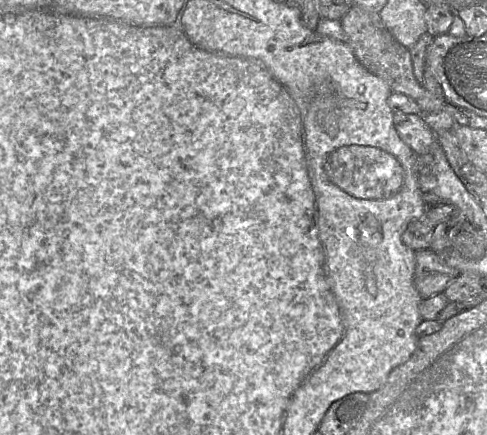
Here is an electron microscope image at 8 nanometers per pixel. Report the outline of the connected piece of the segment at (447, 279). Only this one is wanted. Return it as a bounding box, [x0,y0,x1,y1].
[414,249,461,299]

